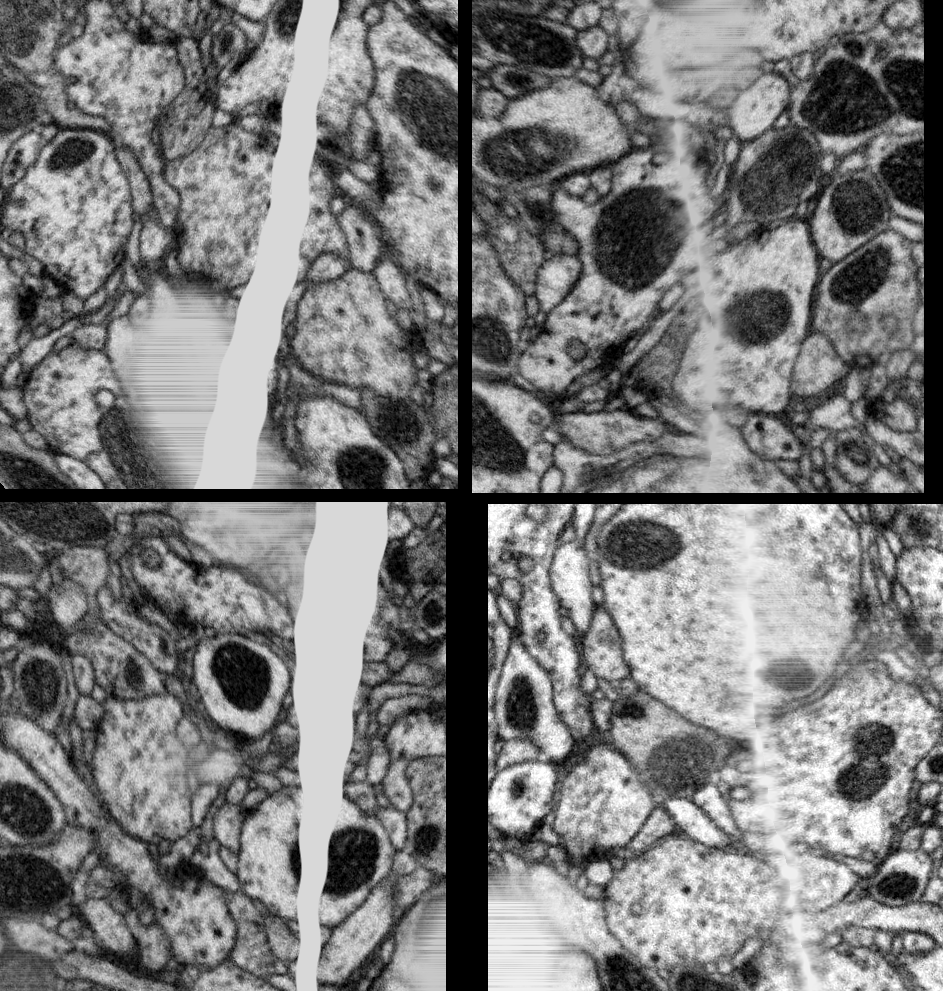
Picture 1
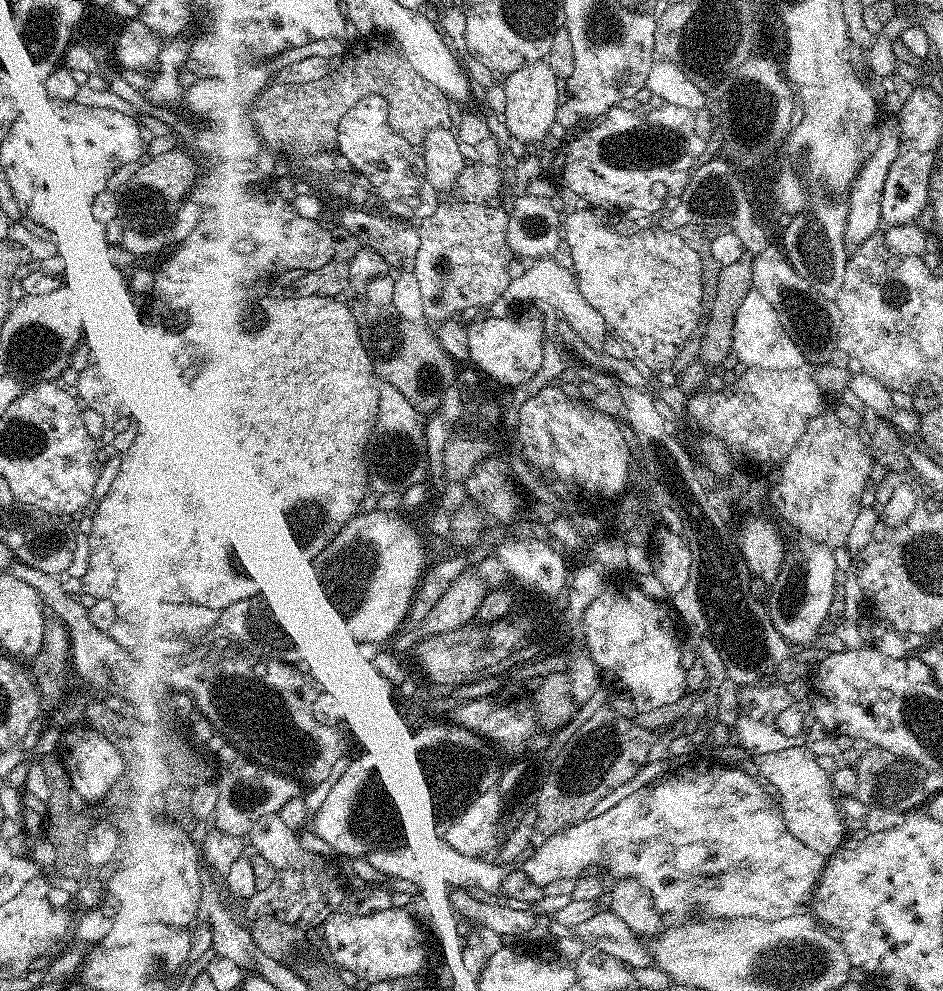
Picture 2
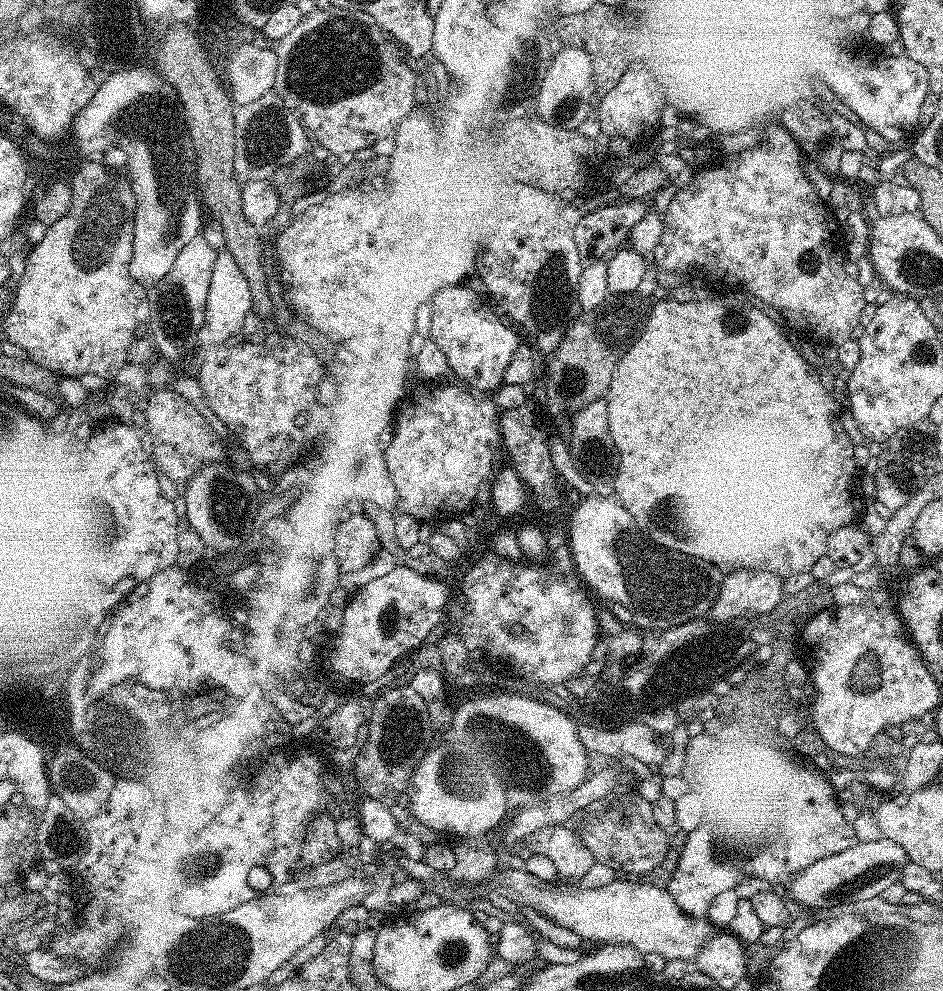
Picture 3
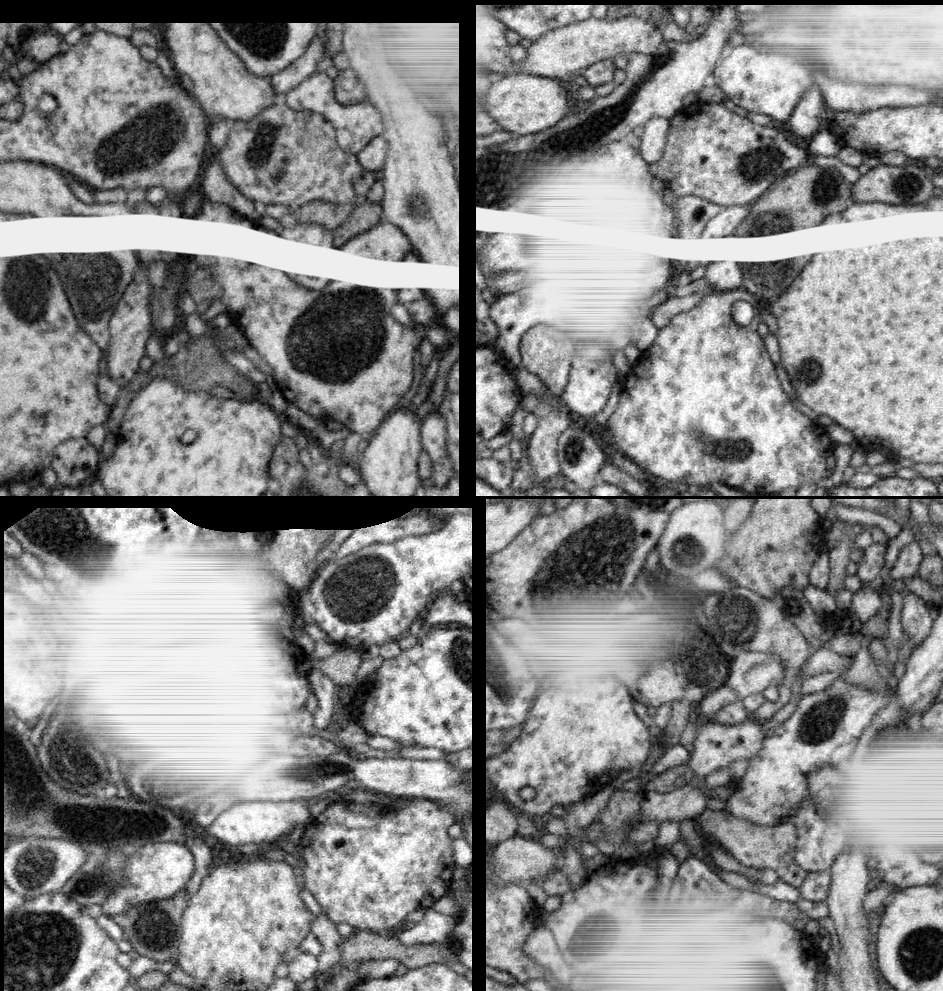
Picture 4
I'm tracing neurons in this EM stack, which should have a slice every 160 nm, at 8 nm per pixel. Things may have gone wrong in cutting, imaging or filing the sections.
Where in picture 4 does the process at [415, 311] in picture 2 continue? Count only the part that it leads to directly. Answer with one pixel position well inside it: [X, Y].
[725, 222]

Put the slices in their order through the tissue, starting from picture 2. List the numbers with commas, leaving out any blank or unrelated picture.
2, 3, 4, 1

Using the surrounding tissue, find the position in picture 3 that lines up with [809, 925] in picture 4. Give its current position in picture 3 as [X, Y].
[403, 842]

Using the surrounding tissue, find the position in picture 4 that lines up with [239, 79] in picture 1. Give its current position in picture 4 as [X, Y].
[508, 875]

